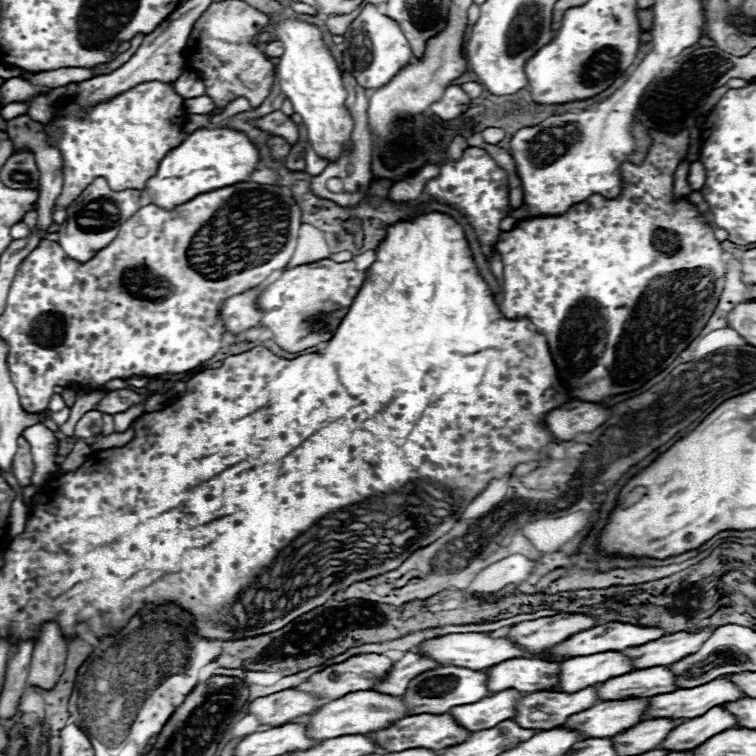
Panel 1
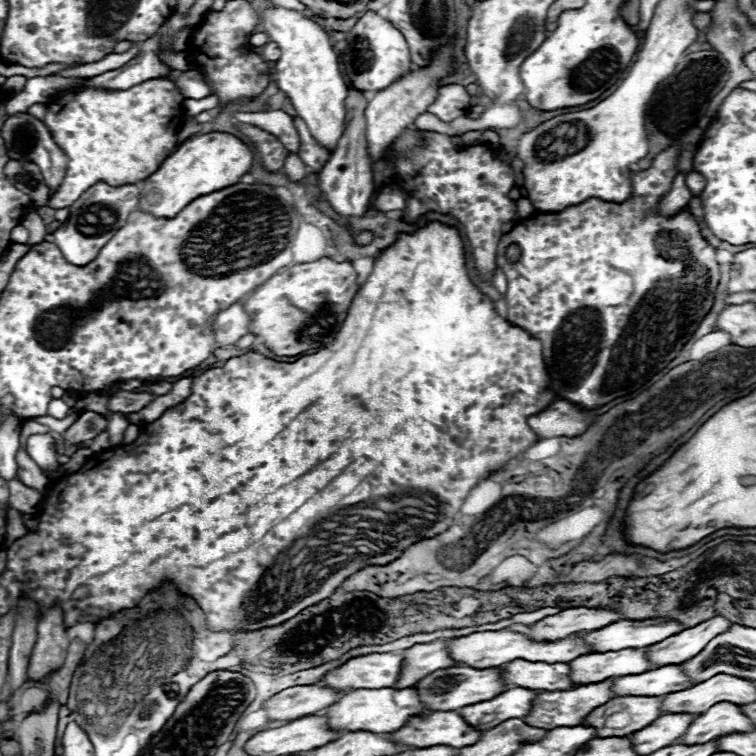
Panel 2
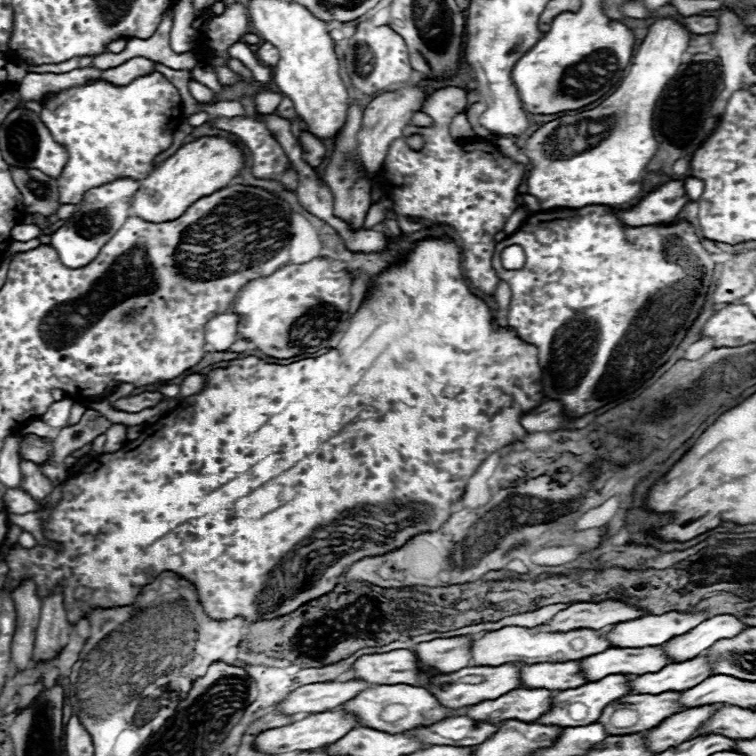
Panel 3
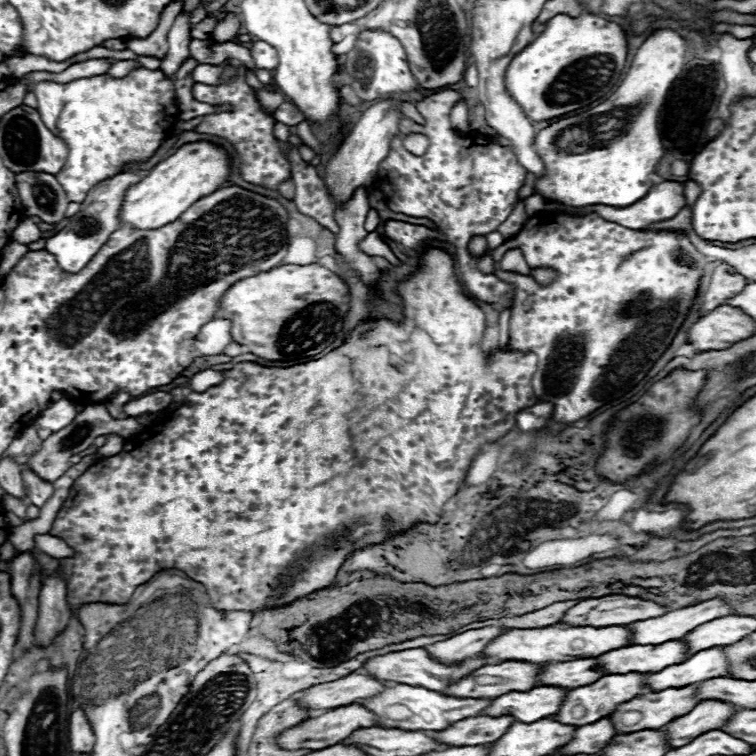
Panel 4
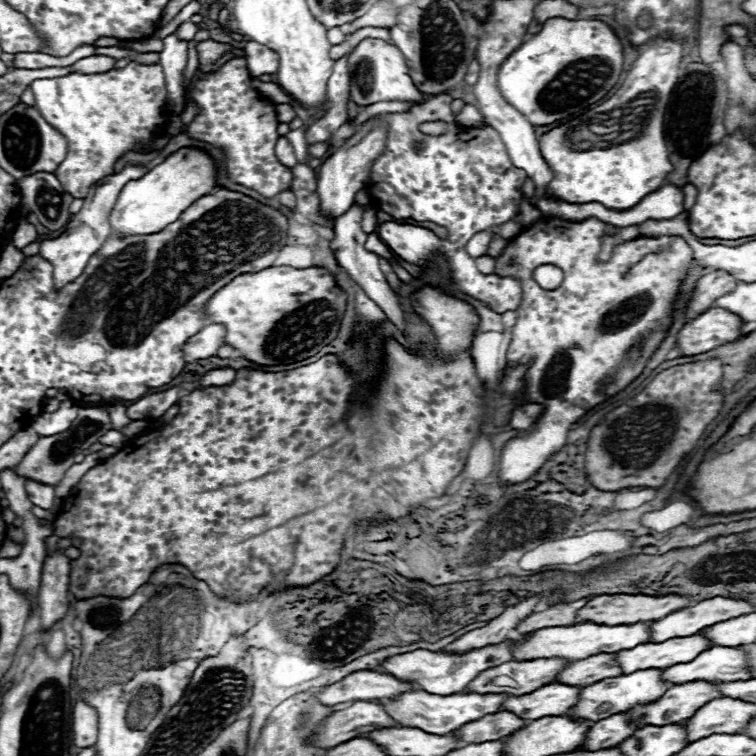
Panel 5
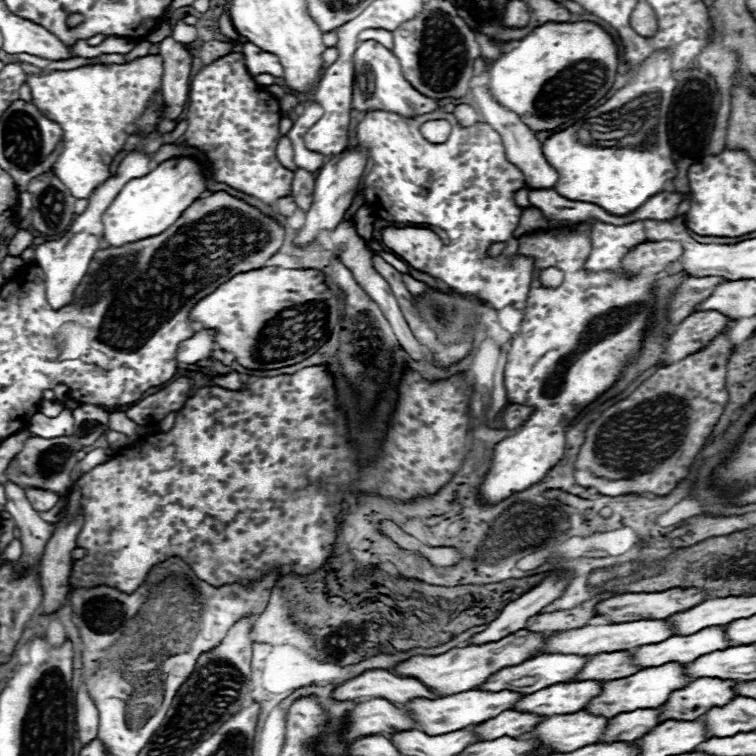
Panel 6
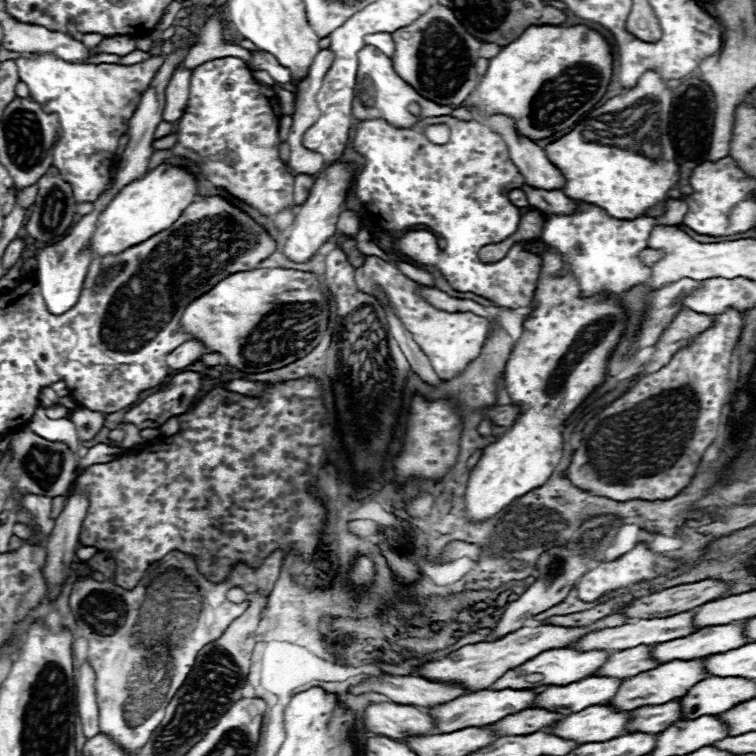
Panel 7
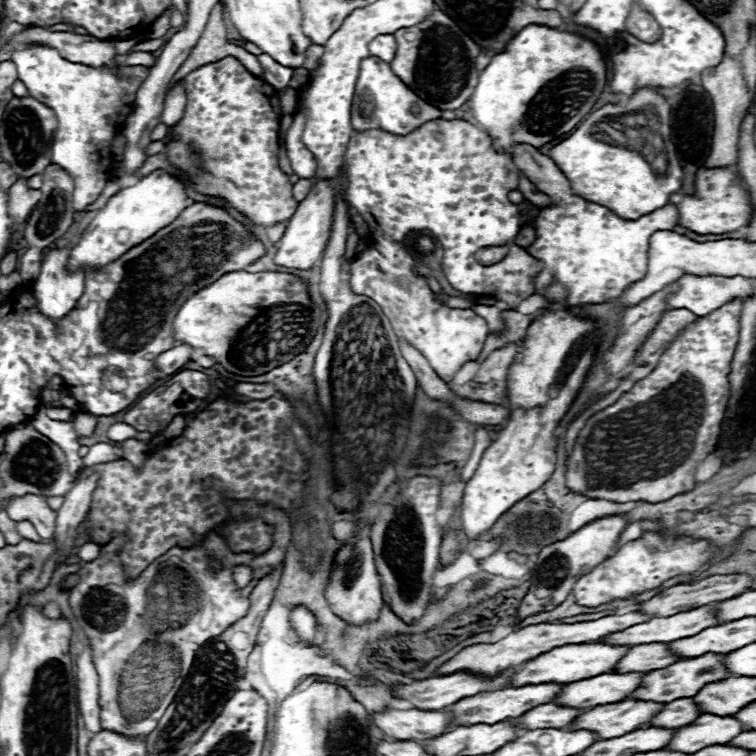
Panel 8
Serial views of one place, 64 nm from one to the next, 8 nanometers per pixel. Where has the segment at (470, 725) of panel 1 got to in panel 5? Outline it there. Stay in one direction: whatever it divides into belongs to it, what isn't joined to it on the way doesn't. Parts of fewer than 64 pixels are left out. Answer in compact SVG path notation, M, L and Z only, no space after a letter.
M546 684L546 688L538 688L538 692L530 692L526 696L508 696L502 702L500 710L514 712L524 720L562 716L568 708L572 708L578 702L580 690L580 686Z

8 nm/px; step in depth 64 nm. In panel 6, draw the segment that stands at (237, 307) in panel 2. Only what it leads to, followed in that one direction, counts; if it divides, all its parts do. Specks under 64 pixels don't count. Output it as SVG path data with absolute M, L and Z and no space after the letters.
M200 330L190 340L184 340L178 346L178 364L192 364L212 356L216 348L214 330Z

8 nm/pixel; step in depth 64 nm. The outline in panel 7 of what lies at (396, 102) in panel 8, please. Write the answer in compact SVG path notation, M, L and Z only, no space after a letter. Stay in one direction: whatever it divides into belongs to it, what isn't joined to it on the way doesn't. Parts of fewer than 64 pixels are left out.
M366 44L358 52L358 74L356 74L354 104L352 104L354 118L366 120L366 118L378 118L380 116L380 118L386 118L390 124L394 124L398 128L410 128L416 122L420 122L422 118L428 118L428 116L446 116L452 110L450 106L434 104L434 102L426 100L424 96L420 96L418 92L414 92L414 88L410 88L410 84L406 84L394 72L392 58L388 58L378 48Z

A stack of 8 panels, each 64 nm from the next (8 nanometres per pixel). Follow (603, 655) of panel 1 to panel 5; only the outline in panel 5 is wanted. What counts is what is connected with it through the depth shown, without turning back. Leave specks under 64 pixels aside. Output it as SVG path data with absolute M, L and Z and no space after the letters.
M700 634L684 636L682 640L666 640L662 644L638 644L630 650L616 652L616 662L622 672L636 672L638 668L670 668L694 660L700 652L710 648Z

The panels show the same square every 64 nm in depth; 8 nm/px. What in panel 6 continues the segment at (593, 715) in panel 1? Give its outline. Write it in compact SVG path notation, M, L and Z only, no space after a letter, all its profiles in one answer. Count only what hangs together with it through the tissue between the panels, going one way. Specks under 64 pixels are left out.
M718 678L692 680L690 684L686 684L686 688L670 694L670 700L660 706L662 714L658 720L696 720L710 708L724 706L726 702L736 698L736 694L732 692L734 684L738 682Z

